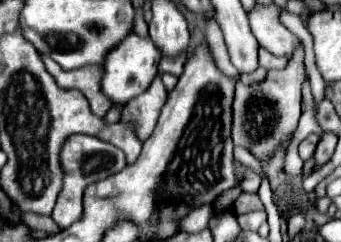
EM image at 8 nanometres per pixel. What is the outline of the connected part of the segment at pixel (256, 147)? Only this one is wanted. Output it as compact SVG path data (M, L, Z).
M288 62L284 70L268 70L268 78L262 84L244 86L242 82L238 82L236 98L232 104L234 144L242 144L258 160L268 158L282 144L282 140L286 140L298 126L298 118L302 112L300 110L302 80L304 80L304 70L300 70L300 62Z

